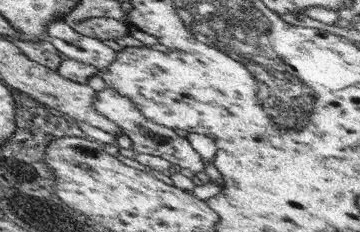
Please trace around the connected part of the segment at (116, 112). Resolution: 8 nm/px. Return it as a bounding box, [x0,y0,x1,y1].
[93,86,203,173]

